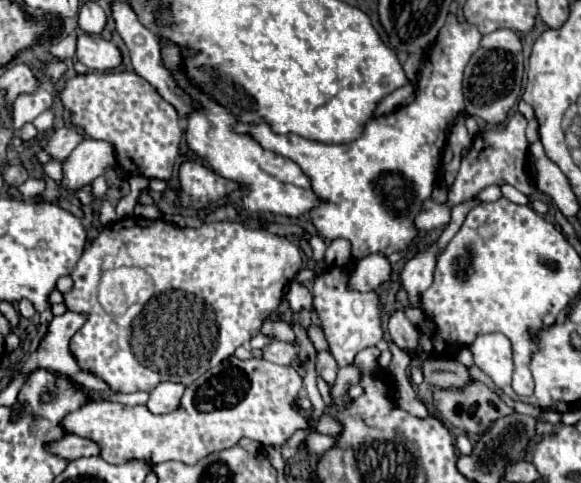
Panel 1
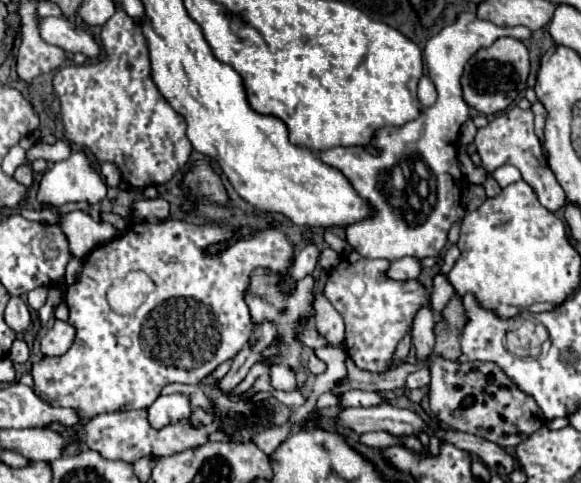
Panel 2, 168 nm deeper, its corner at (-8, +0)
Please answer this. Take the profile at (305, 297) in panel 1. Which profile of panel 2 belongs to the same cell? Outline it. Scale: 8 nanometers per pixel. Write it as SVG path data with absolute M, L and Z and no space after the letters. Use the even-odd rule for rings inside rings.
M316 294L314 300L314 322L316 330L332 344L332 346L342 346L344 342L344 320L342 316L334 310L334 306L328 302L324 294Z

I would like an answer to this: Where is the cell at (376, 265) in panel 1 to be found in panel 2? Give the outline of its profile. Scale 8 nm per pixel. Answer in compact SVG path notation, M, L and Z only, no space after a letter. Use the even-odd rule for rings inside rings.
M400 258L394 260L390 270L388 270L388 278L392 280L410 280L410 278L418 278L422 270L422 264L418 258Z

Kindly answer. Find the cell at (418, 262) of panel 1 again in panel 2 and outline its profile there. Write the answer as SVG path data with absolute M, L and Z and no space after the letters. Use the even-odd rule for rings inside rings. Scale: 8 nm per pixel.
M422 308L416 314L414 328L412 328L418 364L424 362L432 354L432 348L434 348L434 332L432 332L432 328L434 328L434 312L432 312L432 308Z

